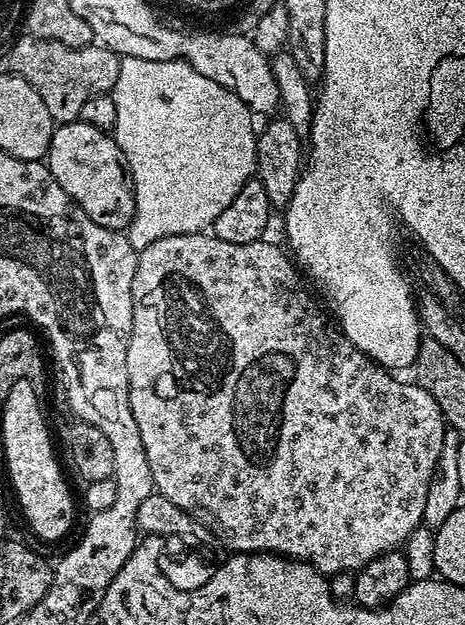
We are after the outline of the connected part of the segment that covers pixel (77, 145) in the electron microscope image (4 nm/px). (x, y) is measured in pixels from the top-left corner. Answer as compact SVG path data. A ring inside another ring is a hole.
M79 121L59 124L52 132L46 165L58 181L58 185L62 185L64 192L72 198L80 215L90 217L90 221L94 221L94 225L102 225L102 229L127 232L128 226L132 224L132 219L136 216L136 194L132 184L132 174L128 172L126 157L109 132Z

